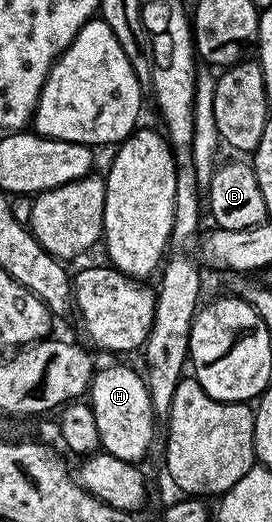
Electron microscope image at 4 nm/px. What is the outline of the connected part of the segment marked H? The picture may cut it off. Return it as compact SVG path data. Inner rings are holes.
M113 364L110 368L103 369L102 372L101 369L94 371L93 383L89 385L87 393L87 403L93 407L95 423L99 425L101 448L120 460L141 462L153 444L153 424L155 425L153 407L144 375L133 368L124 368L121 364Z

